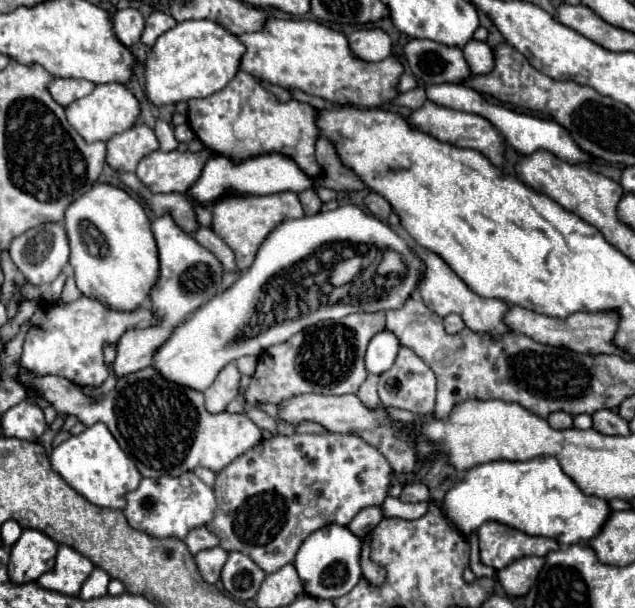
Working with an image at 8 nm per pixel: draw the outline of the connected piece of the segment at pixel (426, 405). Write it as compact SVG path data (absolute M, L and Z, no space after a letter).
M400 348L394 366L380 374L378 396L384 406L402 408L414 414L432 414L436 400L436 376L418 356L414 356L414 352L410 352L410 348Z

